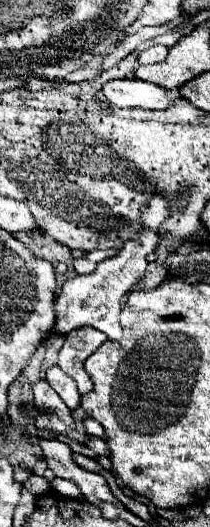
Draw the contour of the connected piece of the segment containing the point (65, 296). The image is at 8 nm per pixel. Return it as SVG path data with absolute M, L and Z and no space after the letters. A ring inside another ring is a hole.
M154 193L146 203L146 211L140 213L140 217L138 217L138 221L142 225L142 233L134 239L124 241L124 245L120 247L120 251L114 257L104 259L96 265L94 273L76 275L62 285L60 295L52 303L52 309L56 313L54 327L48 333L44 333L42 343L46 343L52 337L64 337L70 331L76 331L82 327L94 327L94 329L106 333L110 341L118 341L122 337L122 327L118 321L120 309L122 309L122 293L128 293L140 281L140 277L144 277L146 267L148 267L146 257L158 249L158 245L160 245L158 235L168 217L170 217L170 199L166 195ZM88 293L100 293L100 295L98 295L98 299L88 303Z

